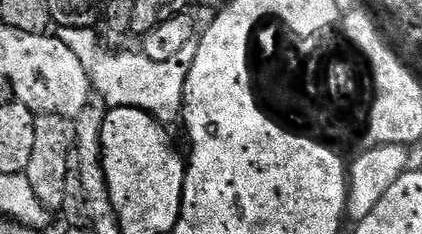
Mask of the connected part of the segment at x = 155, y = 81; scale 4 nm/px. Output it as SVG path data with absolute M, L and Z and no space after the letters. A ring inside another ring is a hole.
M62 26L59 27L58 37L87 66L92 87L99 95L102 94L100 96L105 107L138 108L153 114L159 122L165 124L171 124L175 118L177 121L181 117L186 76L190 72L190 64L194 64L194 56L198 56L198 41L194 40L183 46L176 55L170 56L170 60L152 60L139 49L105 48L97 31L92 28L83 30Z

